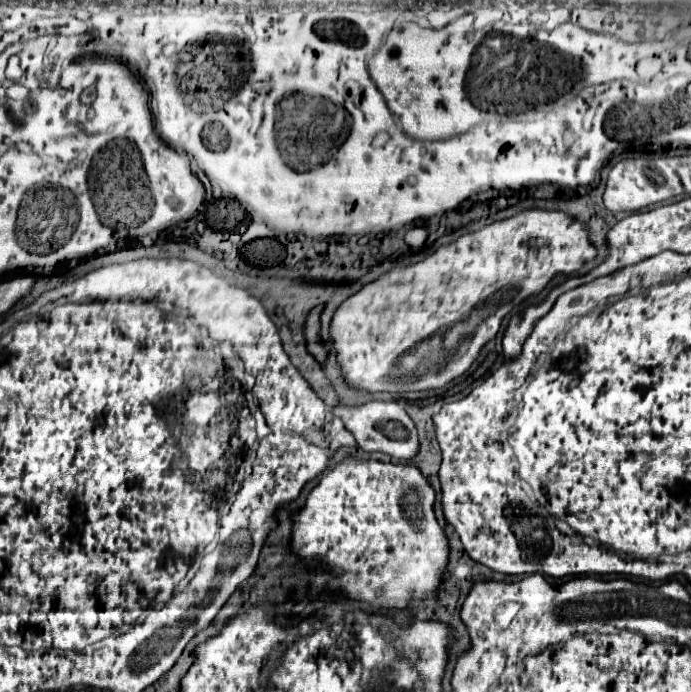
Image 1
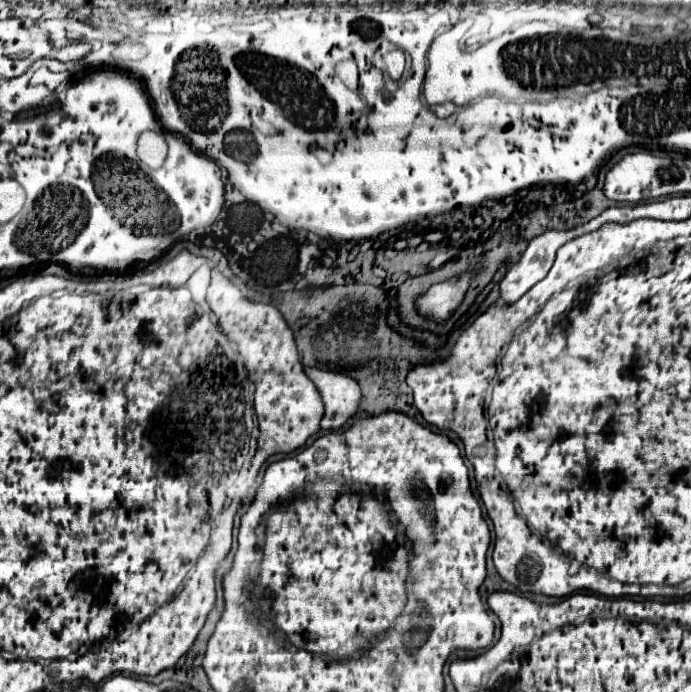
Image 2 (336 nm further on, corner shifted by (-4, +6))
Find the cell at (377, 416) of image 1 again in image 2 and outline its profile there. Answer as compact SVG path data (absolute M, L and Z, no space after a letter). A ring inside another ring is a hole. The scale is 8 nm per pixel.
M305 367L309 379L317 385L321 391L321 399L325 403L325 415L321 421L321 429L325 431L337 431L341 429L359 409L361 405L361 387L359 383L337 371L329 369L317 369L317 367Z

